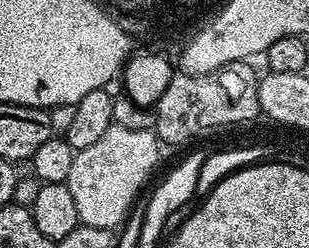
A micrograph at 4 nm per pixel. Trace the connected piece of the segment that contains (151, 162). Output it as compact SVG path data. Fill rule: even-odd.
M113 124L94 146L86 146L86 150L76 153L74 166L70 169L68 189L74 194L74 206L78 206L78 218L81 224L86 226L98 226L99 228L119 229L132 211L132 206L141 195L144 183L152 176L156 163L160 160L161 141L155 131L152 130L126 130L126 126Z

